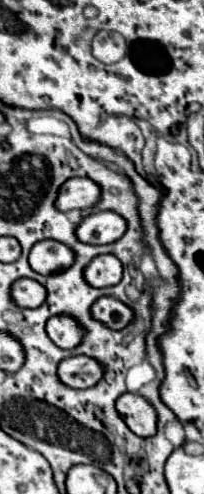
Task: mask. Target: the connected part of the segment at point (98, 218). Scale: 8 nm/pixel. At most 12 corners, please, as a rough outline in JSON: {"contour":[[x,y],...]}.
{"contour":[[113,211],[83,217],[75,235],[105,245],[125,233],[127,223]]}

